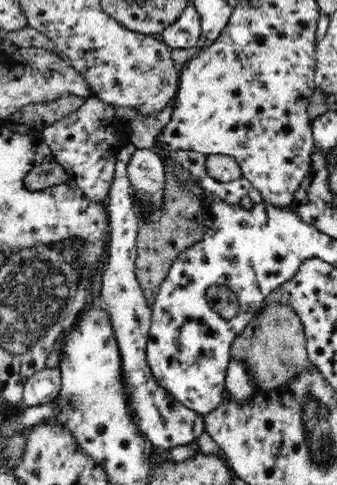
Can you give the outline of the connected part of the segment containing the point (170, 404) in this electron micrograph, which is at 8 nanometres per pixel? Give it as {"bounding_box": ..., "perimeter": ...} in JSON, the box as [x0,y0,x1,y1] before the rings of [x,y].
{"bounding_box":[99,139,205,449],"perimeter":[[[127,139],[116,154],[114,181],[109,195],[103,202],[111,216],[108,262],[102,273],[102,290],[99,296],[101,303],[110,315],[114,334],[121,356],[121,385],[126,397],[128,412],[132,415],[137,429],[153,446],[167,449],[171,446],[186,446],[195,442],[201,432],[205,432],[204,418],[194,411],[177,403],[168,393],[157,385],[151,375],[146,360],[146,343],[151,323],[152,307],[145,300],[145,294],[135,273],[137,259],[136,237],[141,225],[140,216],[135,209],[127,167],[137,149]]]}

